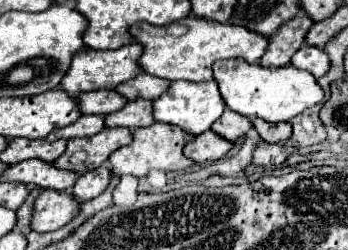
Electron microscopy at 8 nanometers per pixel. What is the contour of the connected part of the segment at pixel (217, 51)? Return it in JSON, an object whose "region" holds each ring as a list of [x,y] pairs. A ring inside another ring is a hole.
{"region":[[[186,17],[166,27],[156,27],[150,23],[130,25],[130,35],[136,43],[144,47],[138,65],[144,73],[162,77],[168,81],[210,81],[212,63],[218,59],[236,59],[242,57],[248,63],[258,63],[262,53],[266,51],[266,37],[258,37],[258,33],[250,33],[238,25],[216,23],[216,21],[198,21],[196,17]]]}

